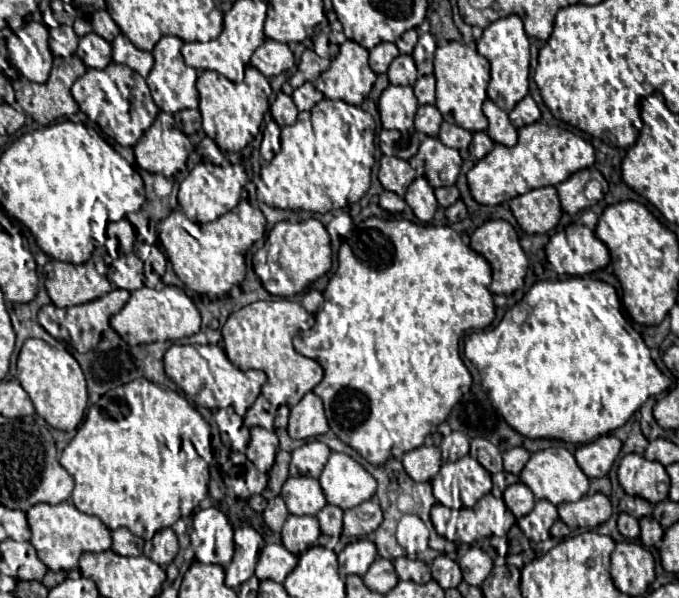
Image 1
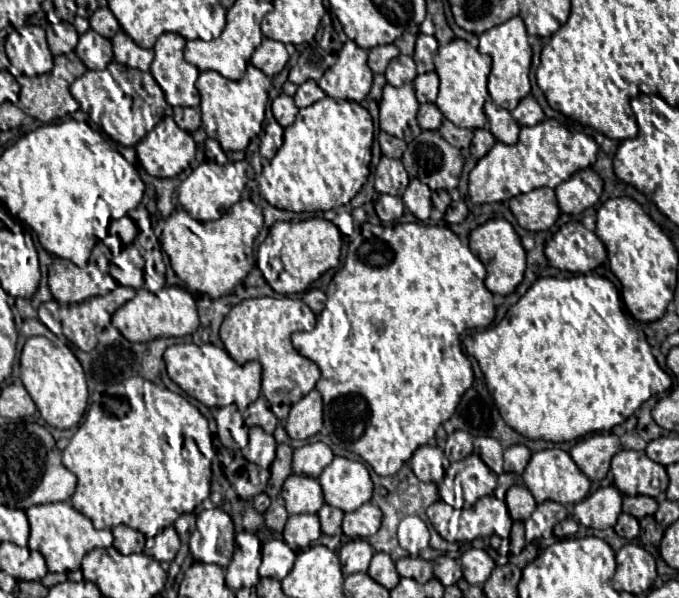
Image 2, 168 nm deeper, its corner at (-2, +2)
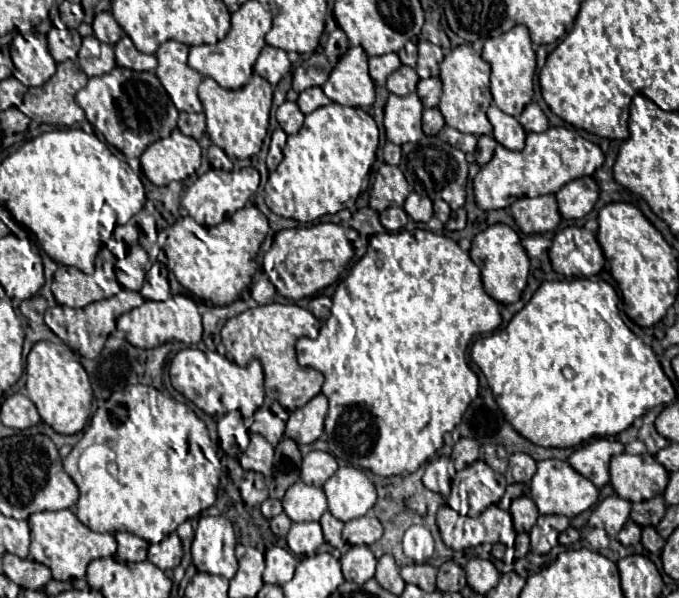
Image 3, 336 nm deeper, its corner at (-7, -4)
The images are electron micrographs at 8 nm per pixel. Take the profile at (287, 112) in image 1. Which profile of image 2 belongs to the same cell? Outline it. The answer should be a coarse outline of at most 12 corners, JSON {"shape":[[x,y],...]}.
{"shape":[[288,95],[272,101],[272,113],[282,127],[296,121],[298,107]]}

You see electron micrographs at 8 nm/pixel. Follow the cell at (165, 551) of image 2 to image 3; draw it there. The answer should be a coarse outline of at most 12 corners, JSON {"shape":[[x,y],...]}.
{"shape":[[177,533],[149,547],[149,561],[163,571],[181,563]]}

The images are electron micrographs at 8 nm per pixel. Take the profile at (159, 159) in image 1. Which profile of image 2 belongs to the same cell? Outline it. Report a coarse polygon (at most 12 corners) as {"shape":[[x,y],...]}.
{"shape":[[164,117],[138,145],[152,177],[190,167],[196,143]]}

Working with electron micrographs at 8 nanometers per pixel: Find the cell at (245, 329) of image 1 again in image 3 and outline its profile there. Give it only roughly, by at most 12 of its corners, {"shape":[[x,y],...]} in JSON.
{"shape":[[269,303],[221,330],[227,358],[257,359],[265,395],[289,411],[309,403],[325,377],[301,367],[299,337],[319,321],[295,304]]}

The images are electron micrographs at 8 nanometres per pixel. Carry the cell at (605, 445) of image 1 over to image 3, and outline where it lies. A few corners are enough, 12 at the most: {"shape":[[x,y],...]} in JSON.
{"shape":[[593,439],[567,461],[597,487],[609,483],[609,461],[625,445]]}

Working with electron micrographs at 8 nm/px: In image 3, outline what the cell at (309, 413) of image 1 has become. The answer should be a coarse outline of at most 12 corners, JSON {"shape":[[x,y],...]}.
{"shape":[[319,393],[289,415],[285,435],[313,443],[323,433],[327,397]]}

